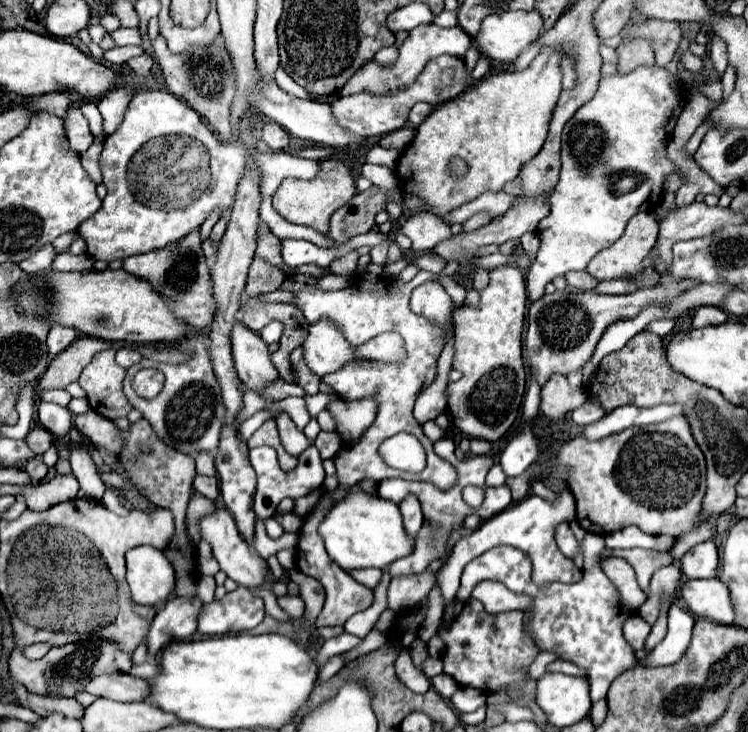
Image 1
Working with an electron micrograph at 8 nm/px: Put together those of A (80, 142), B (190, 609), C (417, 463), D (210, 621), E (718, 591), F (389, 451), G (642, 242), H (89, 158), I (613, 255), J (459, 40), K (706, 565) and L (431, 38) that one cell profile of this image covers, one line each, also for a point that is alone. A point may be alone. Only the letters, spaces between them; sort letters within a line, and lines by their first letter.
A
B
C F
D
E
G I
H
J L
K

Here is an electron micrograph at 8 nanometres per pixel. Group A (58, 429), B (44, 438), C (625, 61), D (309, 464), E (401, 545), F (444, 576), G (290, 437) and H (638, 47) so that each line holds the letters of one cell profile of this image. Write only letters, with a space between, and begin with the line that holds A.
A
B
C H
D
E
F
G

